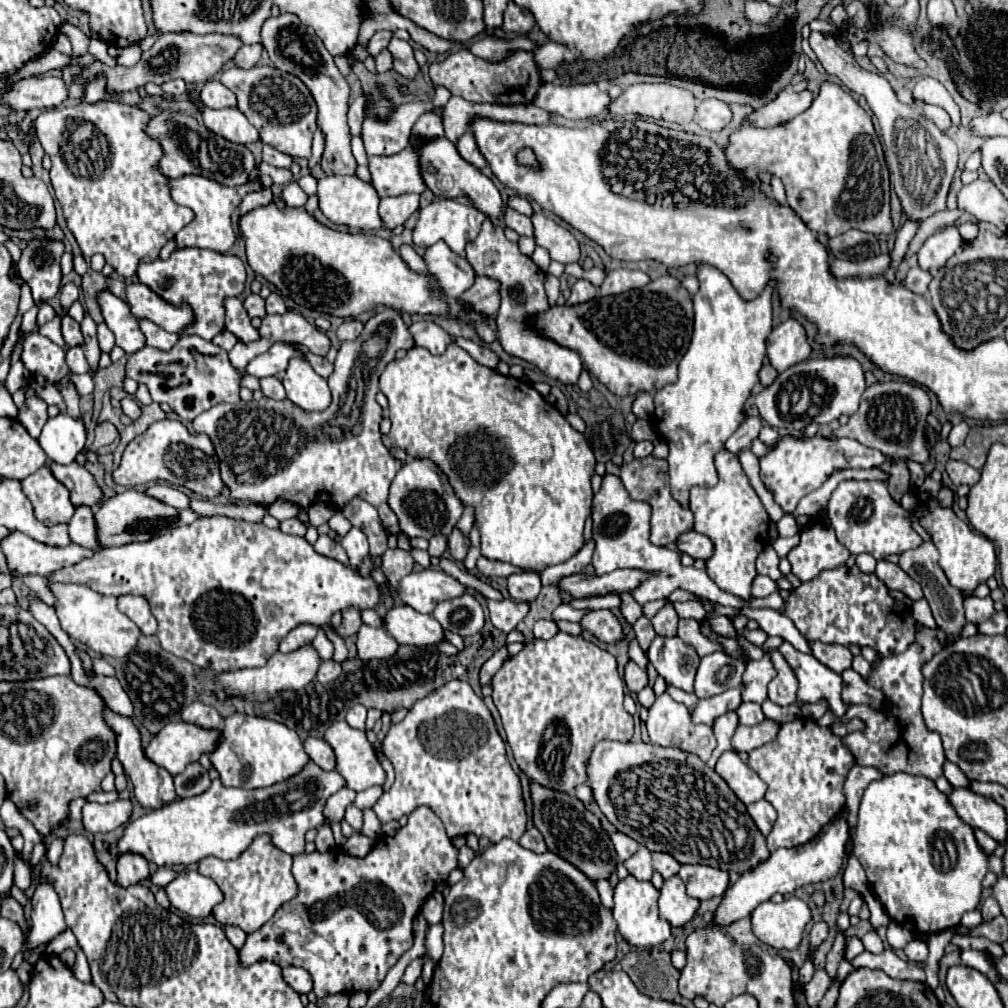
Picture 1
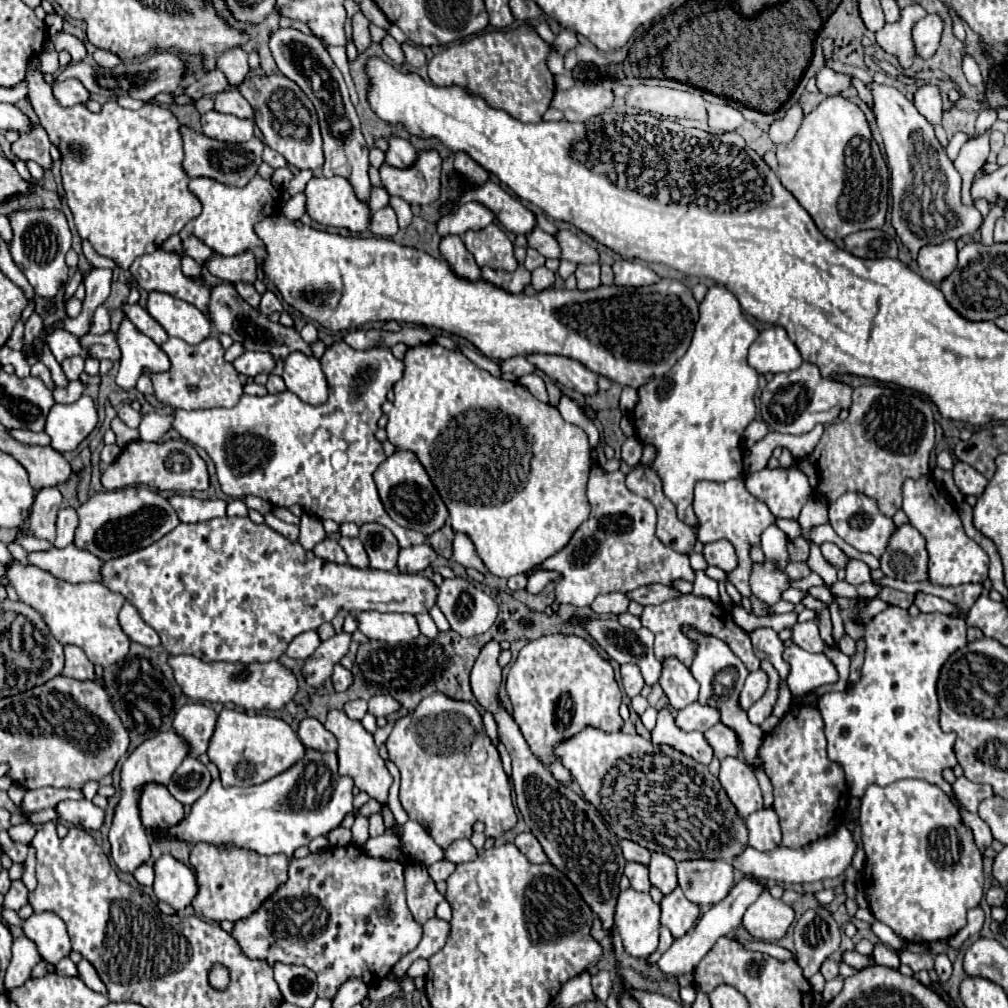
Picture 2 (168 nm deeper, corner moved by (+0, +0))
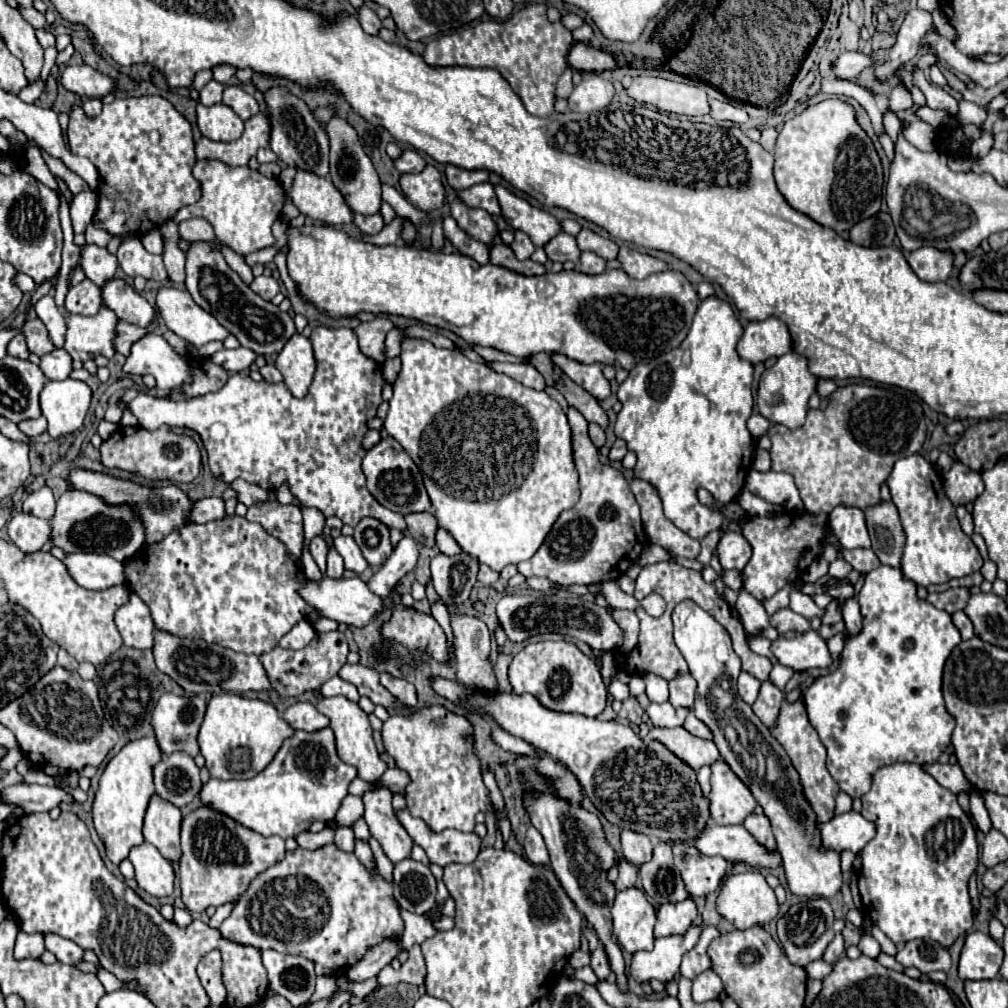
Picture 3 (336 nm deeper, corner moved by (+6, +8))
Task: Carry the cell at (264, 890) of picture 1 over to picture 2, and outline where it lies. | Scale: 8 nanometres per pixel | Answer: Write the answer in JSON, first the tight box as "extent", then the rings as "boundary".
{"extent":[189,842,289,920],"boundary":[[[197,842],[191,850],[189,864],[195,872],[199,892],[193,898],[193,908],[197,914],[201,914],[207,920],[241,920],[251,916],[279,884],[287,882],[287,864],[289,858],[285,854],[273,854],[273,856],[263,856],[253,850],[237,848],[231,844],[205,844]]]}

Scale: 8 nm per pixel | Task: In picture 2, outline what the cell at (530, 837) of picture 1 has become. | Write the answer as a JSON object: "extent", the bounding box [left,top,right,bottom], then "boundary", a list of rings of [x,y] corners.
{"extent":[515,832,547,864],"boundary":[[[525,832],[525,834],[519,834],[515,838],[515,846],[527,856],[527,860],[531,864],[545,864],[547,862],[547,856],[539,844],[539,840],[531,834],[531,832]]]}

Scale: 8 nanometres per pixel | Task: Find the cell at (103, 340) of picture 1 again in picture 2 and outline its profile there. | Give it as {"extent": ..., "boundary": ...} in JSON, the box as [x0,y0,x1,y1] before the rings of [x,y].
{"extent":[91,306,109,334],"boundary":[[[99,306],[95,312],[93,312],[93,318],[91,318],[91,334],[103,334],[103,332],[109,332],[109,312],[105,306]]]}

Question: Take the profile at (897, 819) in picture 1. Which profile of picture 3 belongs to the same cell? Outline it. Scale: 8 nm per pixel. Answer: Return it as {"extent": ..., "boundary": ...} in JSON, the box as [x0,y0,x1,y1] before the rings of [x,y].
{"extent":[859,762,979,948],"boundary":[[[897,762],[883,766],[873,774],[871,790],[861,798],[861,814],[873,820],[877,834],[863,848],[863,866],[859,872],[859,892],[867,916],[895,942],[931,938],[949,948],[961,934],[973,926],[967,882],[977,872],[979,848],[971,820],[961,810],[957,796],[933,780],[919,764]]]}

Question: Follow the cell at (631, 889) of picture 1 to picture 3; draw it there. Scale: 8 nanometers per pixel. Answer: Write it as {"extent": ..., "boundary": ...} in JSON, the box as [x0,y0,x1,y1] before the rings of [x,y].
{"extent":[611,888,655,952],"boundary":[[[639,888],[619,890],[611,910],[613,934],[627,952],[653,948],[655,908]]]}

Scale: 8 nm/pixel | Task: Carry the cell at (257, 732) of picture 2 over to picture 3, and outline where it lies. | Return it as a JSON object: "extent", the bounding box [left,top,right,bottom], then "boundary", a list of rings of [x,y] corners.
{"extent":[197,692,295,780],"boundary":[[[223,692],[209,700],[197,740],[211,778],[249,780],[273,760],[281,744],[293,736],[293,732],[295,730],[285,724],[281,714],[271,704]]]}

